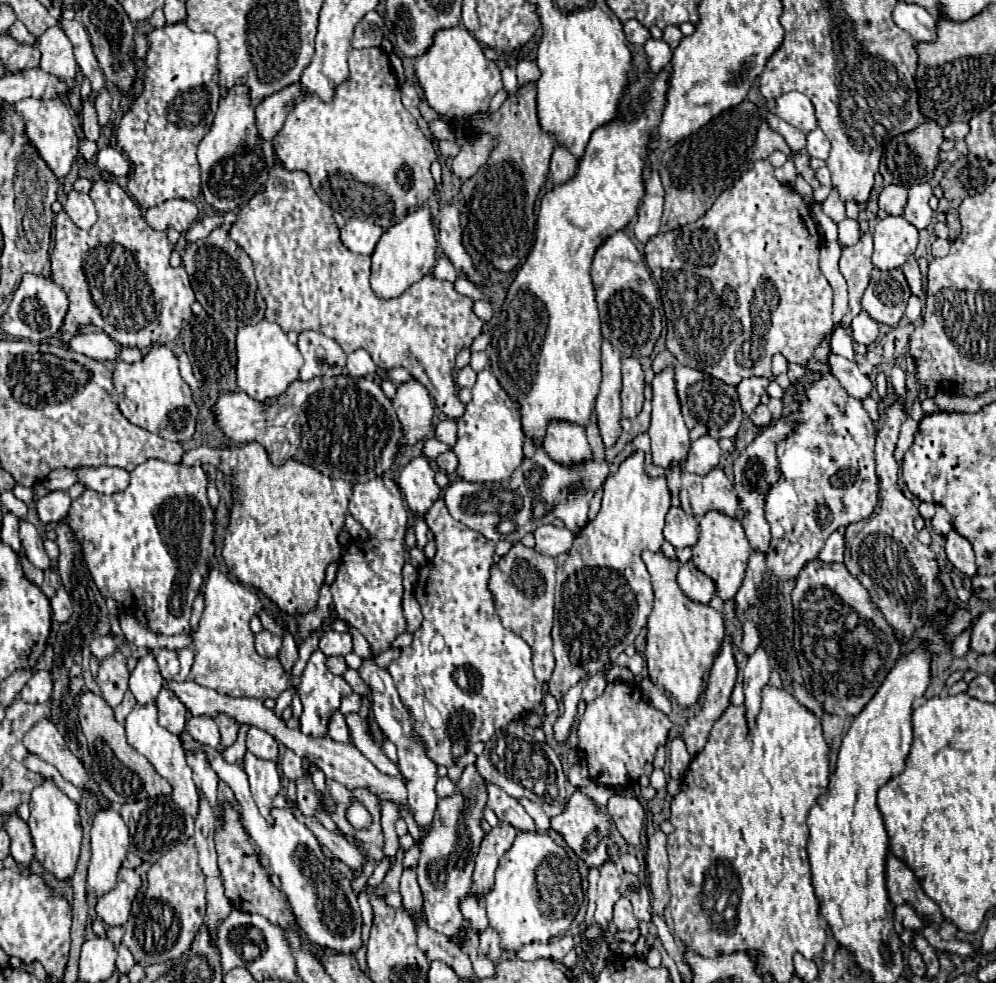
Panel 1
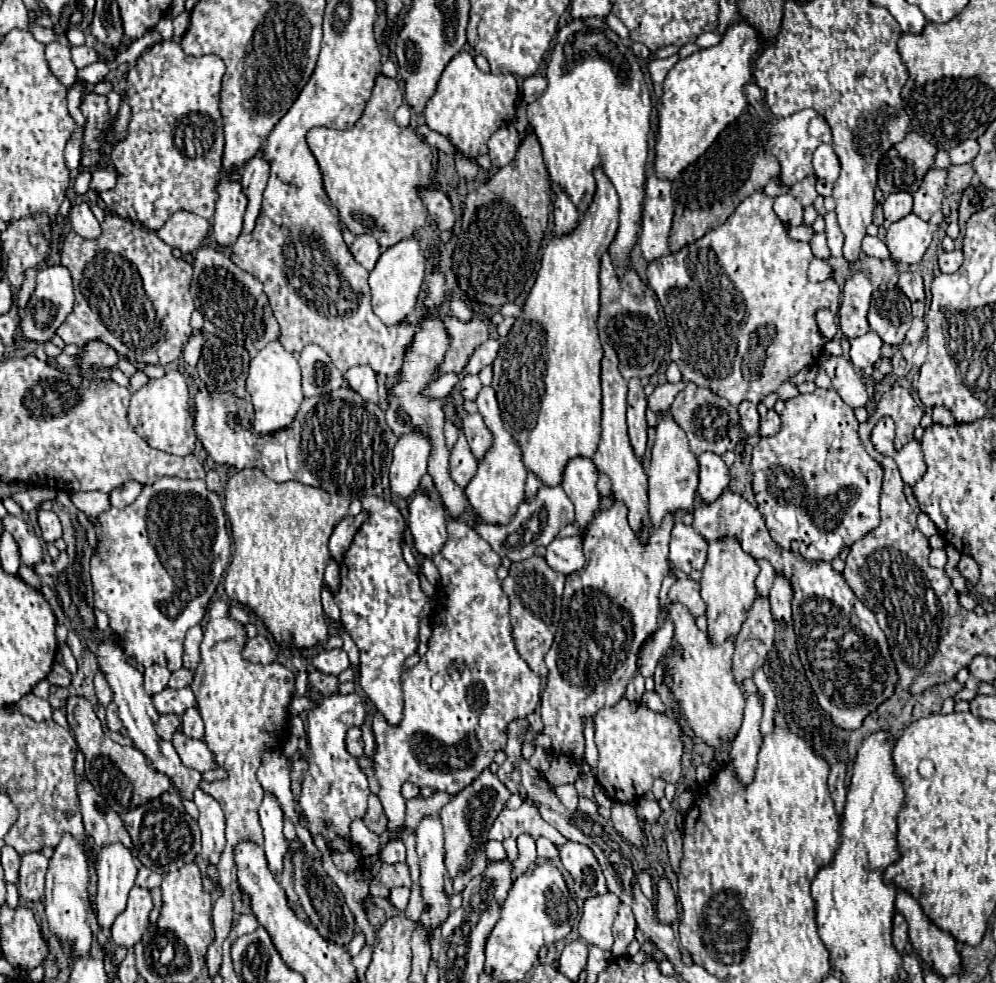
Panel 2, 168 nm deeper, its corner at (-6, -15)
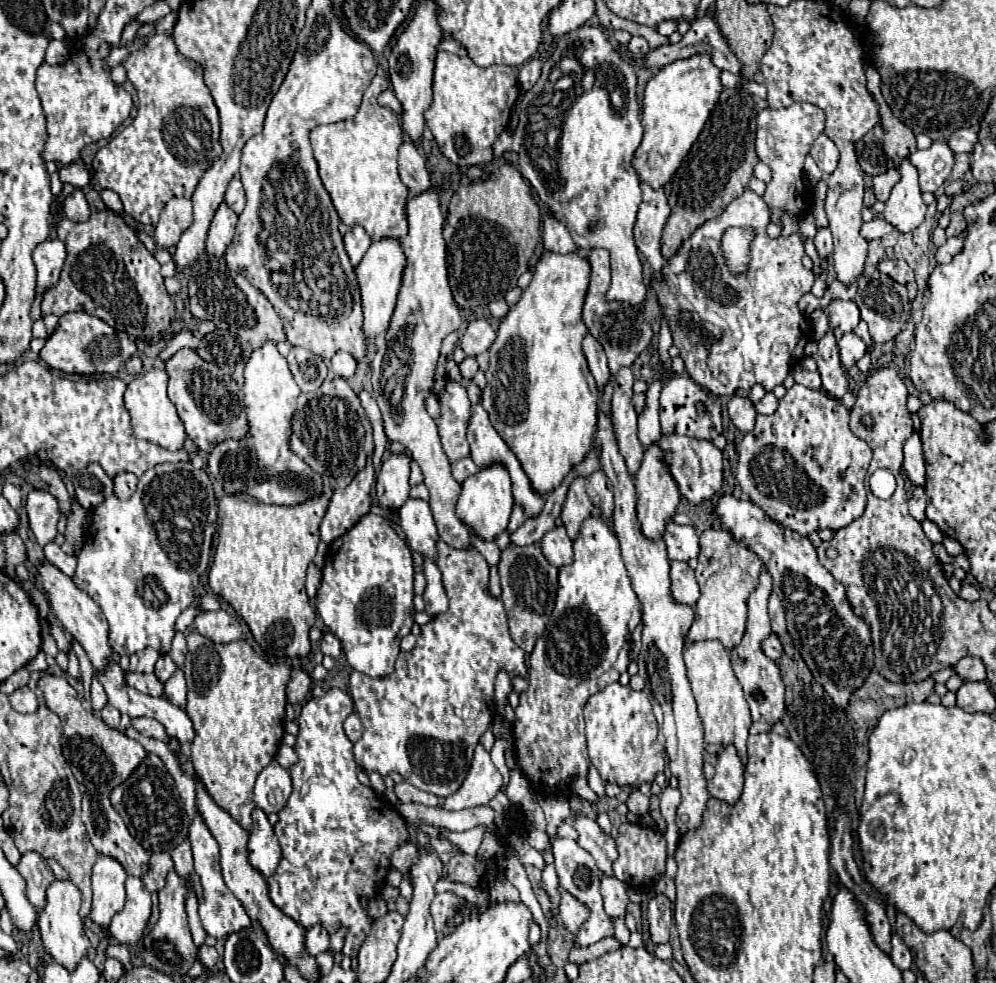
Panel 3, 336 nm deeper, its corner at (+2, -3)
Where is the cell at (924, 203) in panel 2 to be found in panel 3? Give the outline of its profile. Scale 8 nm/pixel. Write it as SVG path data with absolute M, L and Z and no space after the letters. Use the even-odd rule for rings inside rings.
M935 140L927 150L915 150L909 160L919 170L919 186L923 192L935 192L949 178L955 164L947 140Z

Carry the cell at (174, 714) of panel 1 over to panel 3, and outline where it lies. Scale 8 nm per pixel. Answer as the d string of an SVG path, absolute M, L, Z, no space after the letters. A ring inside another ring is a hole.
M133 718L131 726L137 732L141 732L143 736L149 736L149 738L155 738L155 740L167 740L165 728L157 720L153 720L153 718Z

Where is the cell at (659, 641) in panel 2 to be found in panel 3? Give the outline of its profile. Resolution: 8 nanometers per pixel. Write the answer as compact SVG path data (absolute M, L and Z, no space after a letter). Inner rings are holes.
M671 562L671 592L677 602L685 602L691 606L697 602L699 586L687 562Z

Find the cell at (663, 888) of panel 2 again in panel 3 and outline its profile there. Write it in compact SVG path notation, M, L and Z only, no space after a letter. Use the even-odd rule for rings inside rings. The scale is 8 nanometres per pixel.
M657 894L649 902L647 920L649 920L649 934L653 944L669 942L669 928L673 926L673 910L667 896Z

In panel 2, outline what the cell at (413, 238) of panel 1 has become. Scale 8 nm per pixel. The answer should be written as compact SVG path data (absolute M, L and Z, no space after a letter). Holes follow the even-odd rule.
M405 238L381 254L375 270L369 274L373 312L381 318L381 322L385 322L387 326L403 322L415 310L419 292L423 290L425 274L427 274L427 258L419 238Z

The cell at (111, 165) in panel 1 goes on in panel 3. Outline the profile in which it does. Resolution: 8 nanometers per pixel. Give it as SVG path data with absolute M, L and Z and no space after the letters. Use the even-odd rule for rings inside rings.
M77 160L59 170L59 180L63 184L71 184L75 188L85 188L89 184L89 170L83 164L83 160Z

